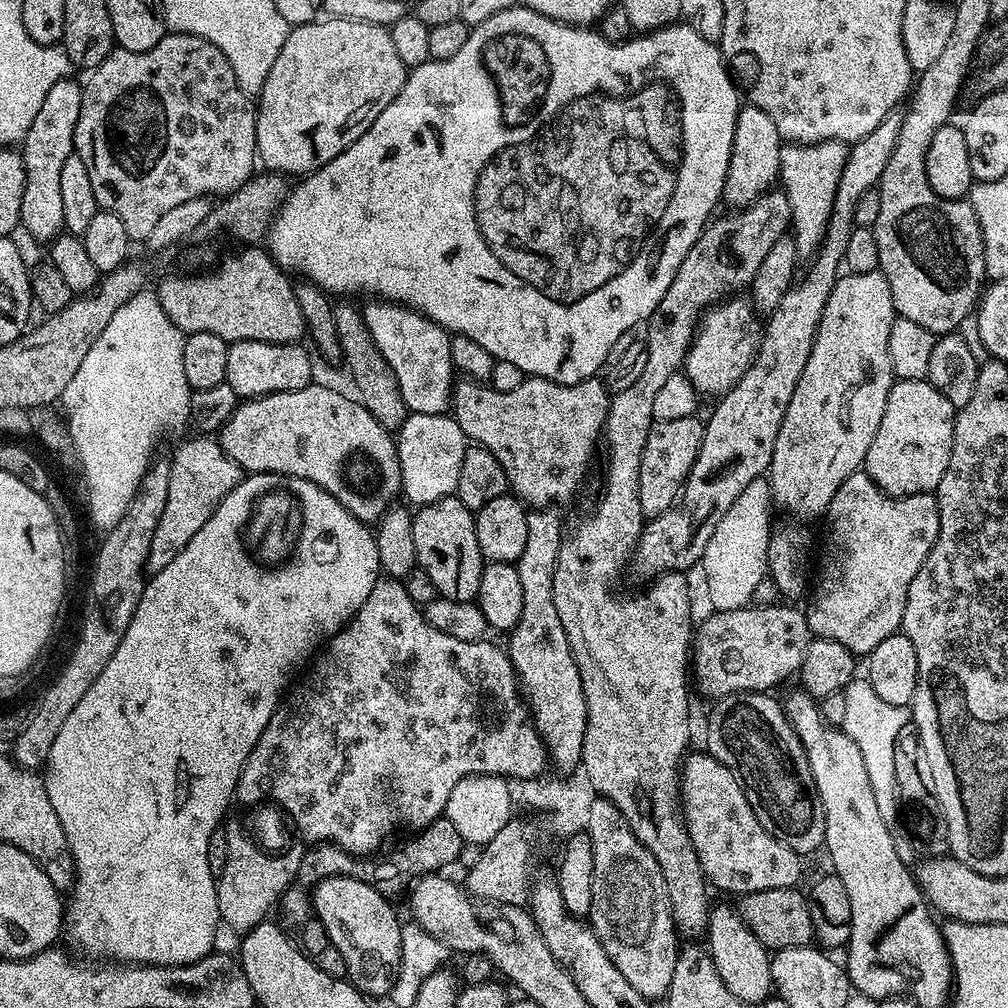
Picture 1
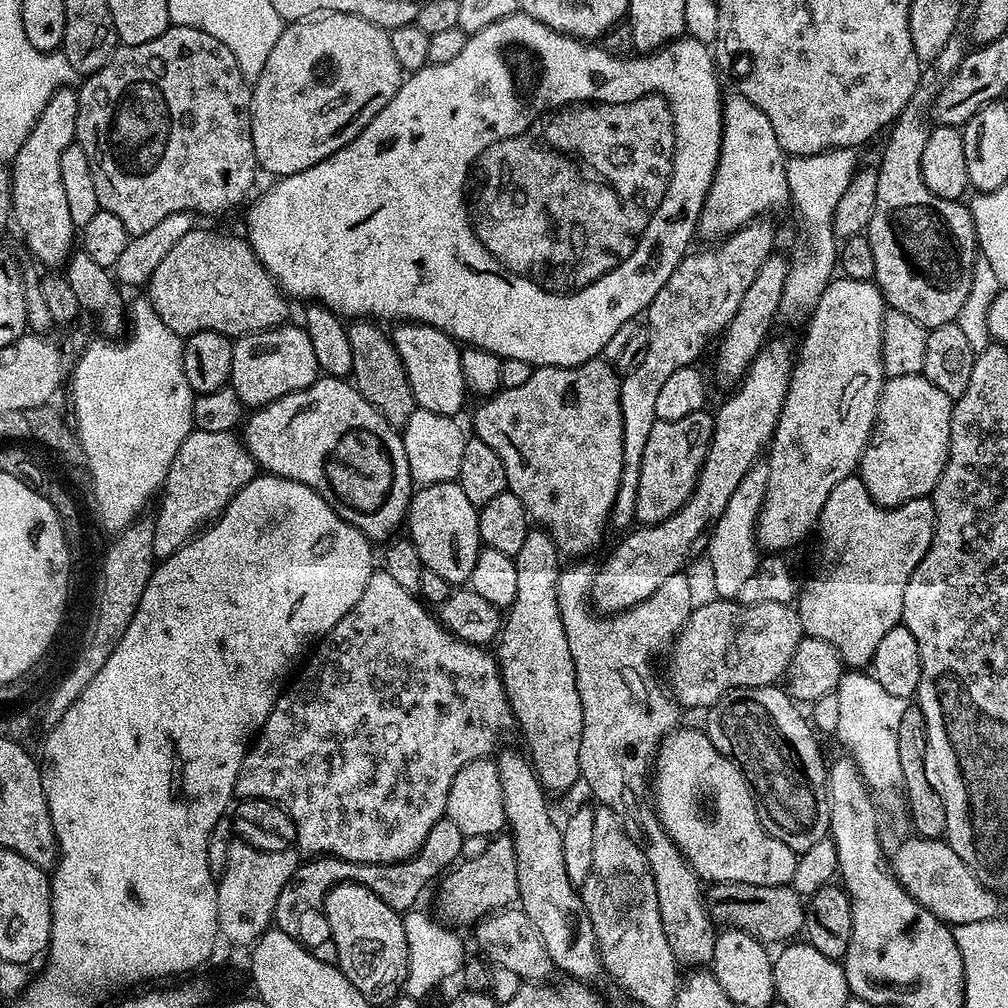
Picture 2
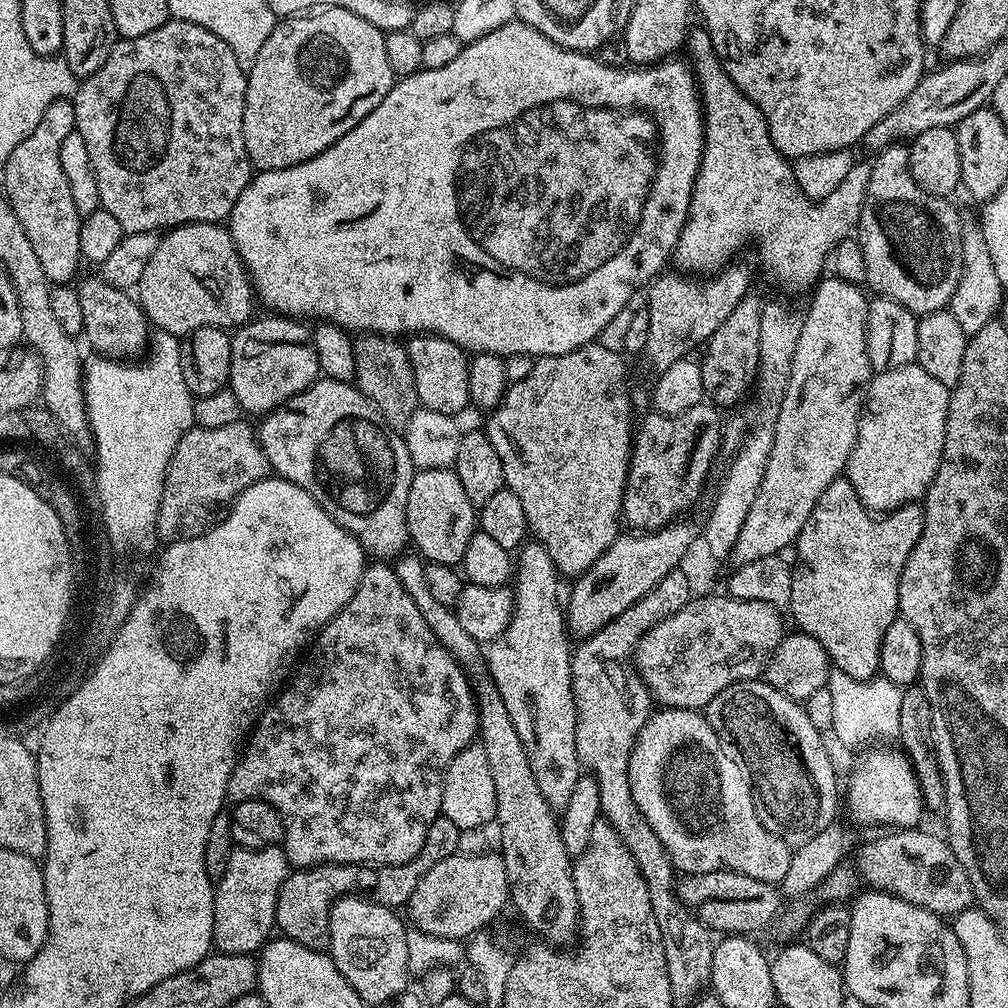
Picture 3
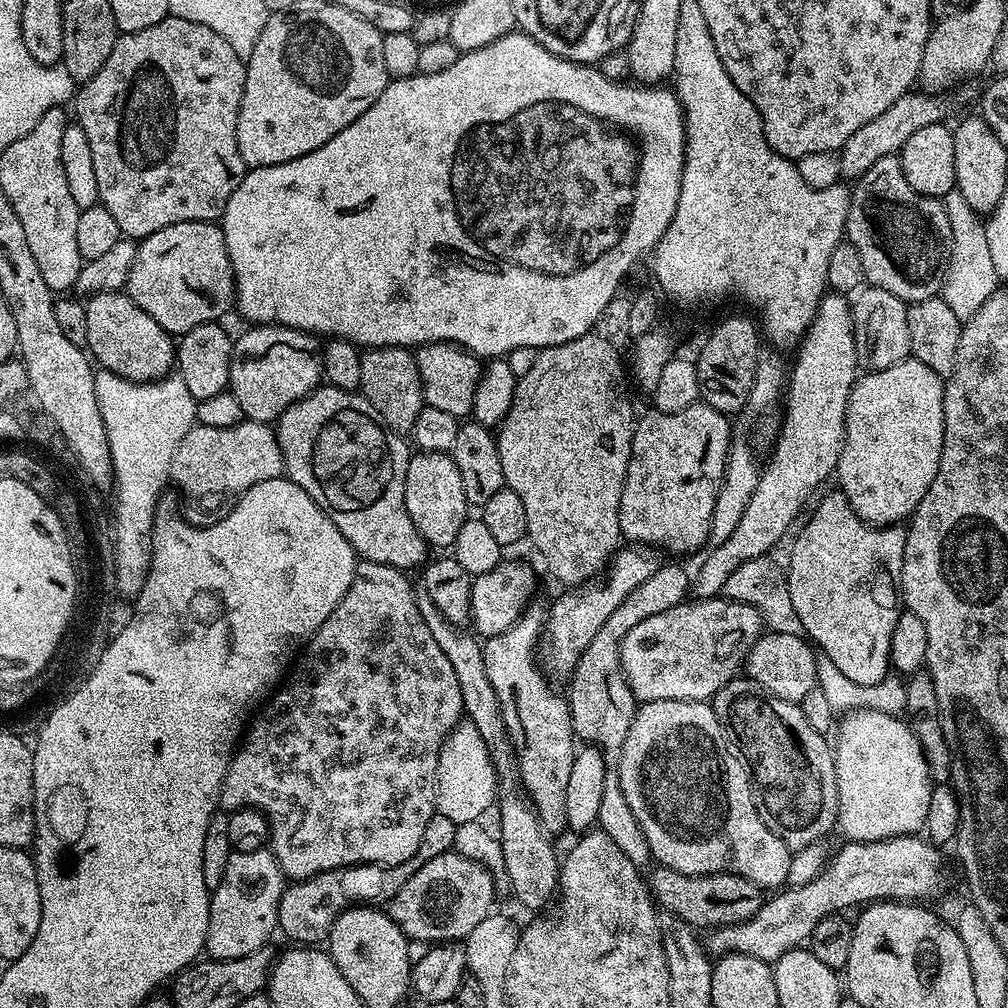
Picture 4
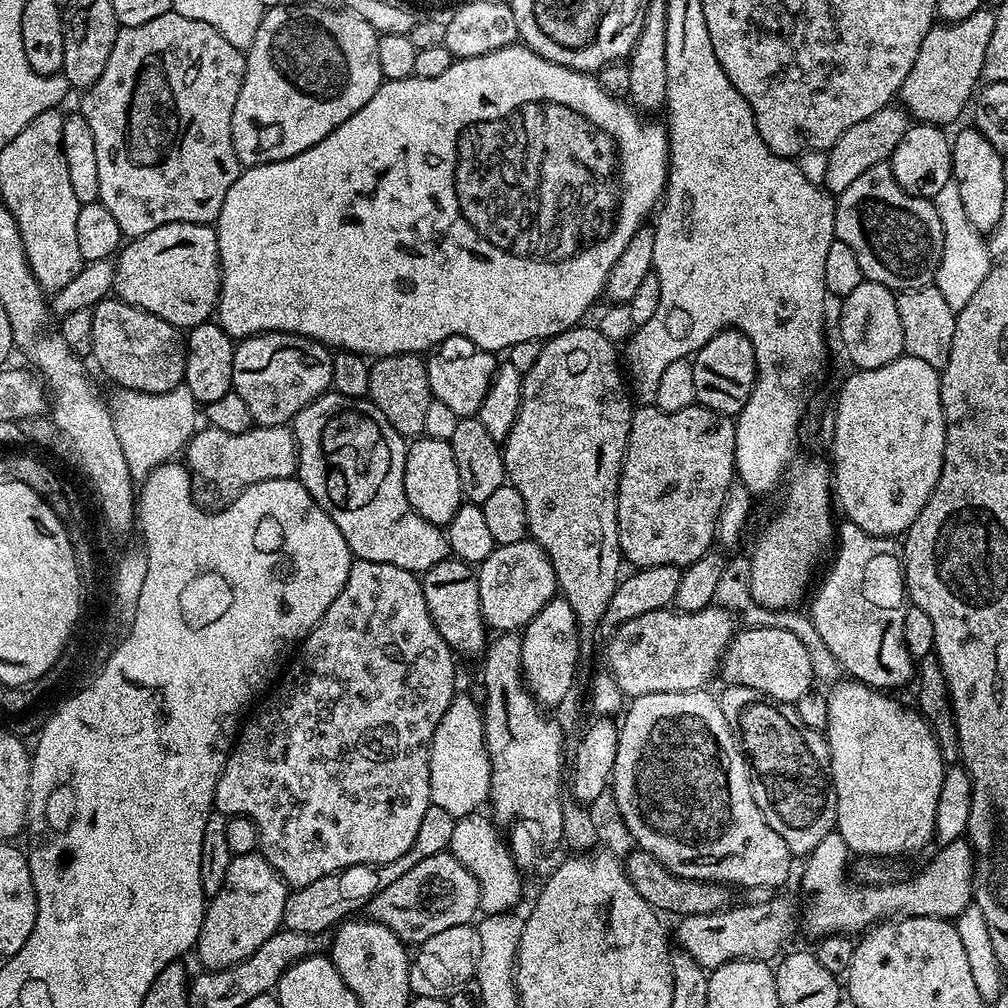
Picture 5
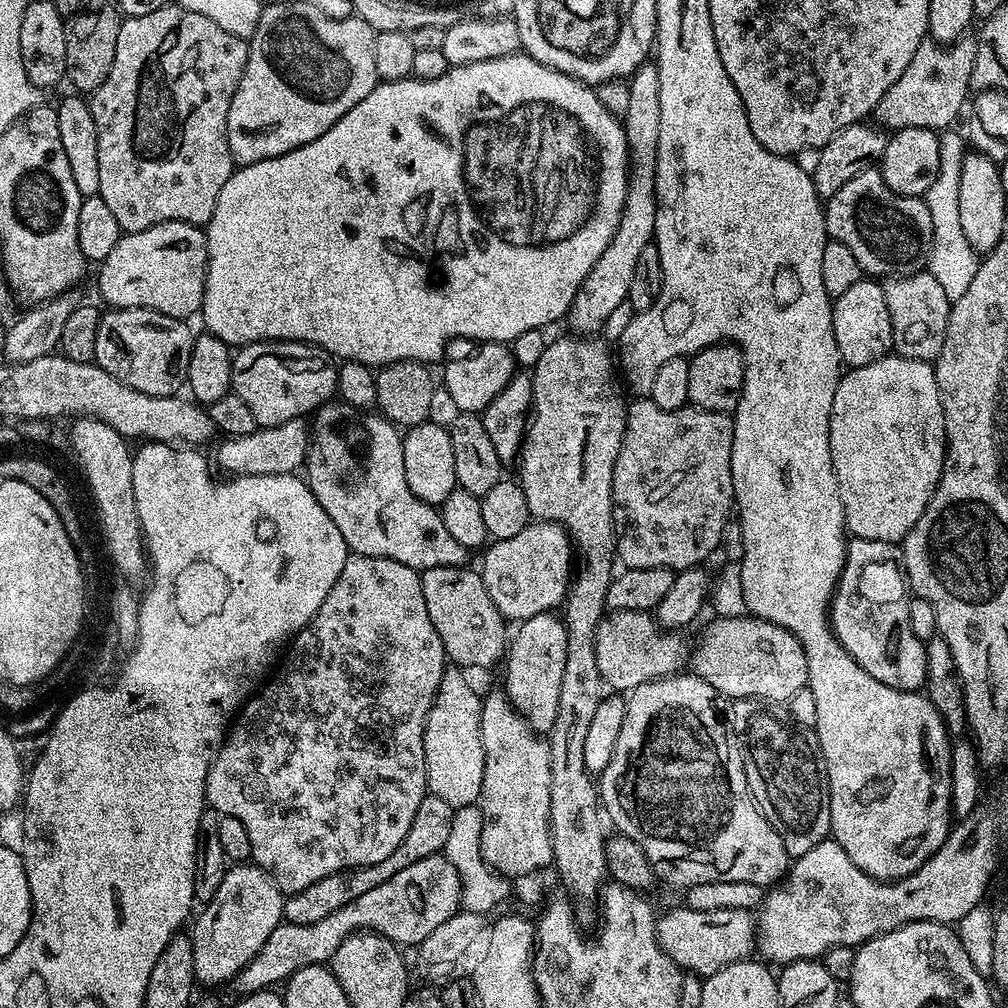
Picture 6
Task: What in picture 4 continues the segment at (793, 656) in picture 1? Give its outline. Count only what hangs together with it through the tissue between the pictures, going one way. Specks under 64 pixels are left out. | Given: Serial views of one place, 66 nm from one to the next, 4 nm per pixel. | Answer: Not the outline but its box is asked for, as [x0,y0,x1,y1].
[620,596,763,703]

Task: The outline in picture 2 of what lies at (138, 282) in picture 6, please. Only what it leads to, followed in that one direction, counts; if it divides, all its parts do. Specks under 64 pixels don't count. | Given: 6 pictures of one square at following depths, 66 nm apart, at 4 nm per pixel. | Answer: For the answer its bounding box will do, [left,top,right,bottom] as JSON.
[146,226,288,338]

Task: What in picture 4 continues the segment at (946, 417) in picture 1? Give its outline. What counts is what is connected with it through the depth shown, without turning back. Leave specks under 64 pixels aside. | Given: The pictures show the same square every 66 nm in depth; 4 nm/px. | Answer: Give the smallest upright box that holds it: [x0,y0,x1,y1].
[835,358,944,526]

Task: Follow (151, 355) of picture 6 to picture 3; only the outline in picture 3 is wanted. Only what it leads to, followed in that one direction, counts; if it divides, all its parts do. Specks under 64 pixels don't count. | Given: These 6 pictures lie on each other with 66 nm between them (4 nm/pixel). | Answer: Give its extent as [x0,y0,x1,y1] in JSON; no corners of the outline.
[76,274,150,361]

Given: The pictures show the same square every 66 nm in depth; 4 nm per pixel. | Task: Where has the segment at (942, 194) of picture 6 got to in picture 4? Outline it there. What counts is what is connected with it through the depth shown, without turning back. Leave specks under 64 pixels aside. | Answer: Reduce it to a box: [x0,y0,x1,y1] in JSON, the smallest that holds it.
[941,190,998,322]

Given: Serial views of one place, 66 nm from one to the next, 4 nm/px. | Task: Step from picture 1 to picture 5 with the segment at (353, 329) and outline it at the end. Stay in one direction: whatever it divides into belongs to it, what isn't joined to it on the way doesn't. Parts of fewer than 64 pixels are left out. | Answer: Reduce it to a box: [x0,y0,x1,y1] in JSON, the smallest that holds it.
[369,353,433,437]

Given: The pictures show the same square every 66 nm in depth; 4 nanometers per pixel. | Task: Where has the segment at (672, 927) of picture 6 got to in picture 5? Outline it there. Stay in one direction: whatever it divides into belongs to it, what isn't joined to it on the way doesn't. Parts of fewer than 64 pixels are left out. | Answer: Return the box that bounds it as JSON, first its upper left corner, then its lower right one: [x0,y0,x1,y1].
[677,896,797,970]

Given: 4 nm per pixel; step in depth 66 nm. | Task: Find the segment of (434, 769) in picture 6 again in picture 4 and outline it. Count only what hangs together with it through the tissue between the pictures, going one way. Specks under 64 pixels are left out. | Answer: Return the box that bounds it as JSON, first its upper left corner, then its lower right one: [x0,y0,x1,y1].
[436,722,498,824]

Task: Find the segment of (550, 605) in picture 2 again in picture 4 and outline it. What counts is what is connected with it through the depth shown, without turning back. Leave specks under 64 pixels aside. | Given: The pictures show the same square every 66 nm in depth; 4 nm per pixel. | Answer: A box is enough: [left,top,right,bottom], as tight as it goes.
[483,602,578,834]

